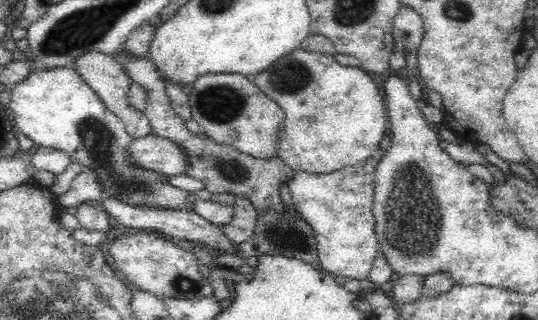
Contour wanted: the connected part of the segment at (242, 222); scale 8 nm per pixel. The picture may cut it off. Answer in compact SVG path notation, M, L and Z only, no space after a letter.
M236 197L234 200L234 216L226 224L212 224L220 229L226 239L235 244L246 242L251 238L257 224L256 209L250 205L246 197Z

